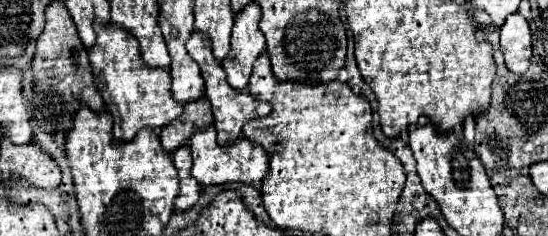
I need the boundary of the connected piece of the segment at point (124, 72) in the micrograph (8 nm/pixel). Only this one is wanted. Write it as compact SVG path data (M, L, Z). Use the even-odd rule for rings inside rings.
M109 24L97 26L97 44L89 50L93 82L101 92L107 112L113 116L113 136L119 142L129 142L141 128L159 132L169 122L181 116L183 106L171 98L169 70L151 70L141 62L139 42L123 28Z

